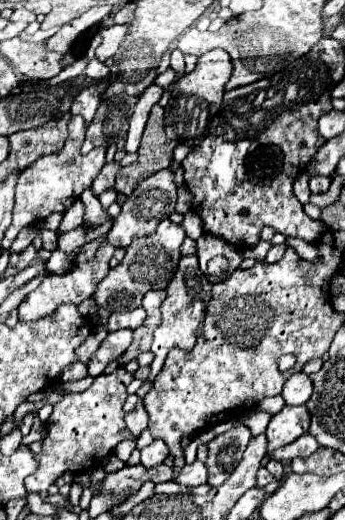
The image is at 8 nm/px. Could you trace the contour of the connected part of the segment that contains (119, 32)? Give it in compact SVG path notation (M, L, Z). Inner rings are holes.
M111 26L111 28L105 28L105 30L103 30L103 42L101 42L101 46L97 48L95 58L101 60L101 62L105 62L107 58L113 58L115 52L119 50L121 42L123 42L125 36L127 36L127 30L129 30L127 26Z

